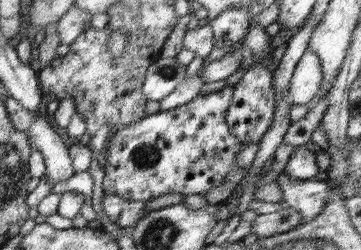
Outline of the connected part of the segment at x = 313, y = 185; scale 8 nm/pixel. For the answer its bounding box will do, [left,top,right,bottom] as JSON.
[276,172,331,221]

